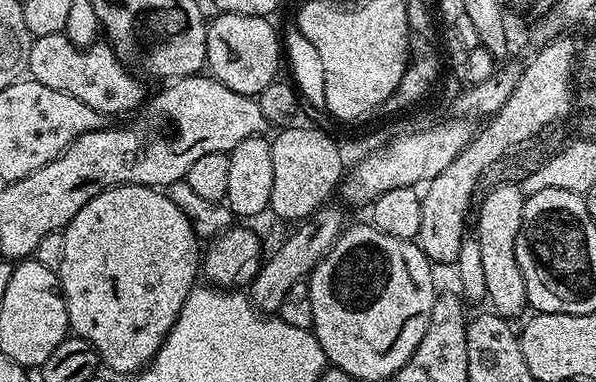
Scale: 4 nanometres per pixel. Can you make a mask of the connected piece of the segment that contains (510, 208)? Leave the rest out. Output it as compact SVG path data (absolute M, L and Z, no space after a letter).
M518 184L499 185L488 191L487 198L479 209L477 236L481 247L481 264L485 270L486 300L491 301L490 308L494 312L508 319L522 318L523 309L528 308L525 279L515 258L515 240L521 231L524 200L525 194Z

